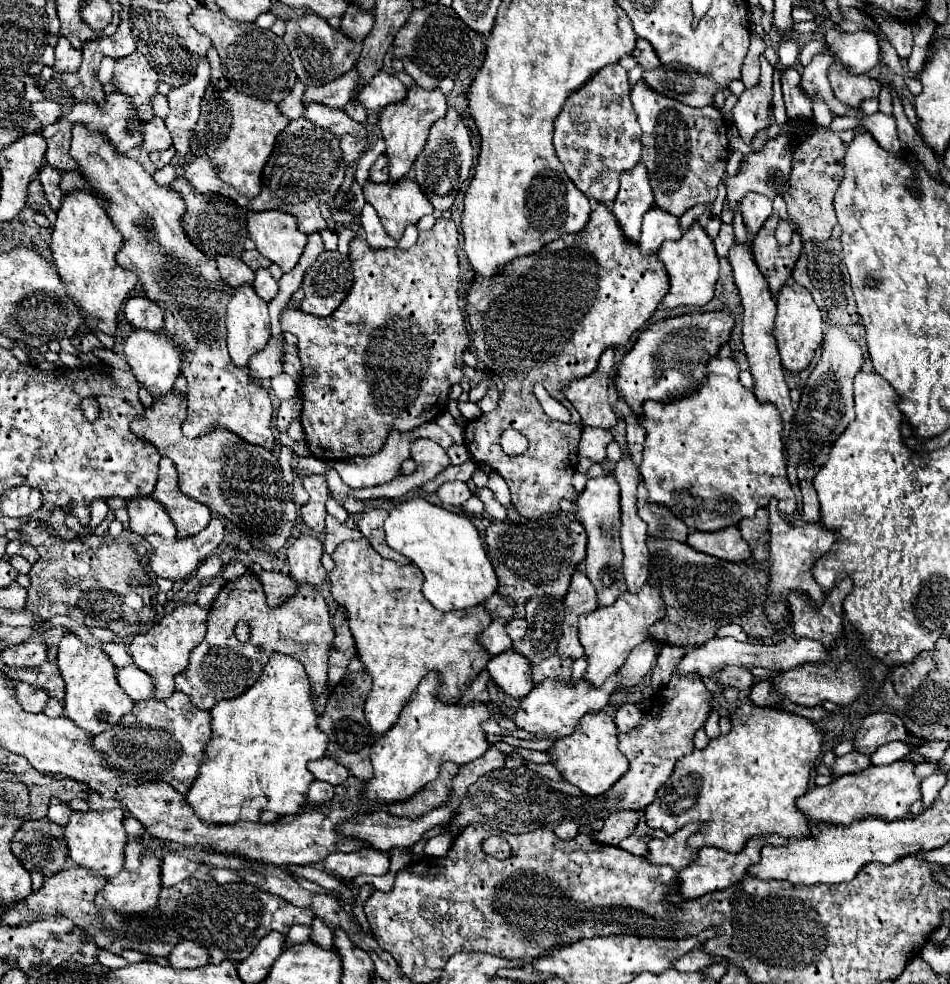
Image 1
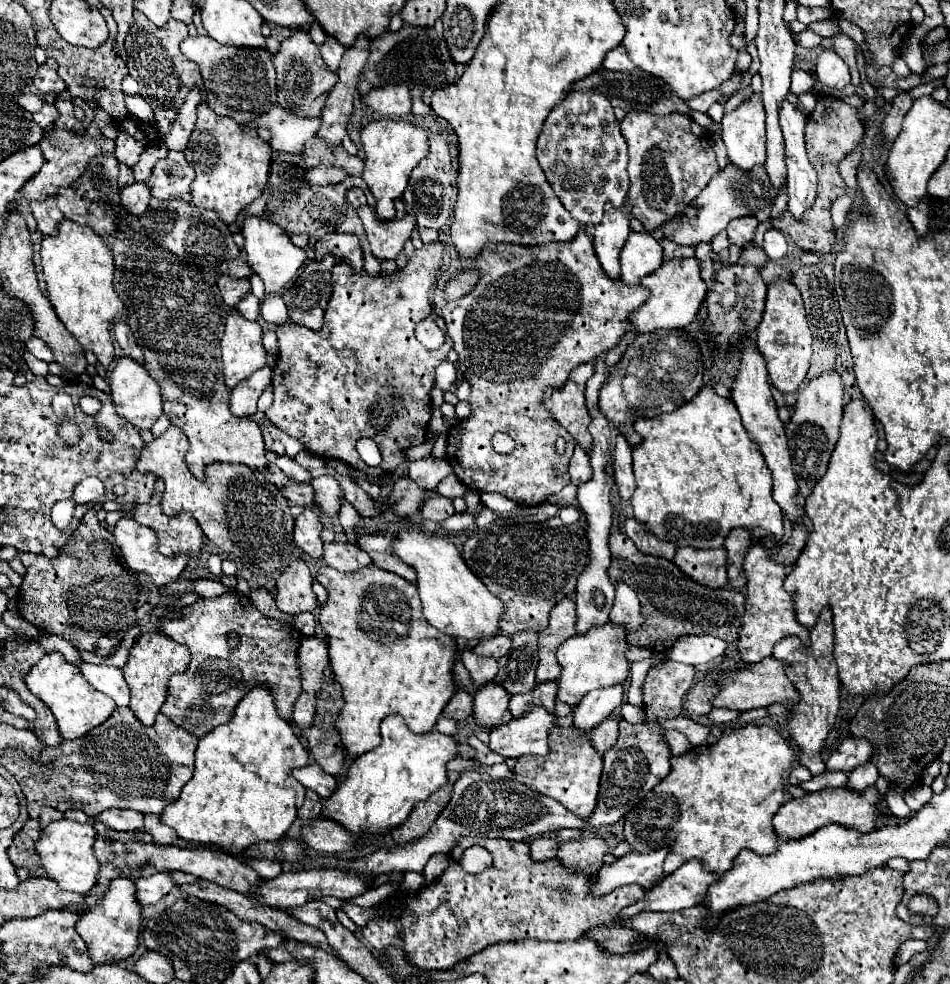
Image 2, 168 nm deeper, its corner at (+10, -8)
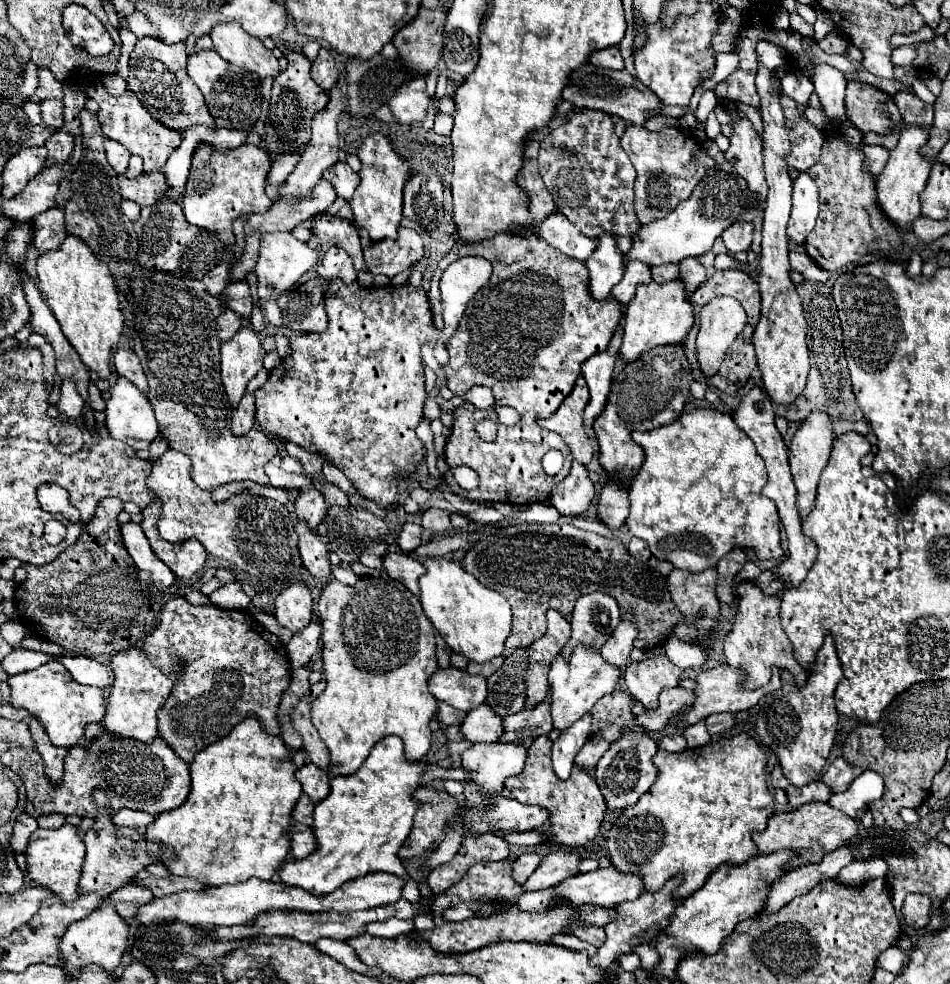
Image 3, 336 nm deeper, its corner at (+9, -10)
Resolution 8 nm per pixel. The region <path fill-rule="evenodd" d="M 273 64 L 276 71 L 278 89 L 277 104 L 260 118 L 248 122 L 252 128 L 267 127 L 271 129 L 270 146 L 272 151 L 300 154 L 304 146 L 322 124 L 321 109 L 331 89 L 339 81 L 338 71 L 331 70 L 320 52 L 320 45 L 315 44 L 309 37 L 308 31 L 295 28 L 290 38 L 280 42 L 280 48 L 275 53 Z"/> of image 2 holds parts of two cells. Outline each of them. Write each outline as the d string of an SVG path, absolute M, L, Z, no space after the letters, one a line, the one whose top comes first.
M295 28L293 36L281 41L280 48L274 55L273 64L278 89L277 103L299 116L320 115L331 89L339 81L339 76L338 71L327 66L321 56L320 45L311 40L308 31Z
M279 103L273 105L260 118L248 122L252 128L267 127L271 129L270 146L272 151L300 154L304 146L322 124L320 115L299 116L296 112L283 108Z

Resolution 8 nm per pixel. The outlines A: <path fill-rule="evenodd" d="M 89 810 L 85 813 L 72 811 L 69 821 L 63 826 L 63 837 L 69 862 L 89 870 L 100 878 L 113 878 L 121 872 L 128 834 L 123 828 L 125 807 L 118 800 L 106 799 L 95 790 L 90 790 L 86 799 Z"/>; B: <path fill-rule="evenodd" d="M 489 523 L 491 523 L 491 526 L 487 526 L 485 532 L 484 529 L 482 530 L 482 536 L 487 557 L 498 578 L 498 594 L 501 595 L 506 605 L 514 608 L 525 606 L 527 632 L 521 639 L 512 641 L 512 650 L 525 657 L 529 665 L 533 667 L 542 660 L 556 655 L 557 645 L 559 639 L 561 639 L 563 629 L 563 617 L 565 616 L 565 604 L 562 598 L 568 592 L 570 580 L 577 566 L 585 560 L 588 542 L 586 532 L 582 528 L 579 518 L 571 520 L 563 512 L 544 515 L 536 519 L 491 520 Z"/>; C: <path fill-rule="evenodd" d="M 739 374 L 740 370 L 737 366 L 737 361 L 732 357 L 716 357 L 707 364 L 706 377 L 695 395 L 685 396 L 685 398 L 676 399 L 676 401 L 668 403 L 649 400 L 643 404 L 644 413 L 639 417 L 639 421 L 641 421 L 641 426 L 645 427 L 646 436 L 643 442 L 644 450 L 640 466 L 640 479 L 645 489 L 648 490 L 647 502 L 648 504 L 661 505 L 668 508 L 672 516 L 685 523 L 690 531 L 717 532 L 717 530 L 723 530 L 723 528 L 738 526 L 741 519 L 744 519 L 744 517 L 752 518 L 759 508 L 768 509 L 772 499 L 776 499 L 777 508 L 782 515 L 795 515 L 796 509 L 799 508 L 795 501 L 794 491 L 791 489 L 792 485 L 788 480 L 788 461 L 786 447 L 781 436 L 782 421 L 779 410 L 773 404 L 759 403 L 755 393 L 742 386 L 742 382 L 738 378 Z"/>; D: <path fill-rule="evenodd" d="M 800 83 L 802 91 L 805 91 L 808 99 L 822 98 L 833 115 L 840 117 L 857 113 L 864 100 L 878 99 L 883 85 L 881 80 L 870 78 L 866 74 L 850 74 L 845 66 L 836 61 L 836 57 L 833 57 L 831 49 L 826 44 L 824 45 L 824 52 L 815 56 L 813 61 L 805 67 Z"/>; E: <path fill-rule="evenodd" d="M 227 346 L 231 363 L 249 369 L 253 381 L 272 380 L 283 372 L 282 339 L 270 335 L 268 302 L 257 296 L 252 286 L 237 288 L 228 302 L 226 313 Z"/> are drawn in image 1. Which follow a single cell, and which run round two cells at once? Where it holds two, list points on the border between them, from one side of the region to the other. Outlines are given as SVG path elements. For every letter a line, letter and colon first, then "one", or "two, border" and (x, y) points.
A: two, border (89, 809), (119, 808), (124, 812)
B: two, border (561, 599), (551, 596), (533, 596), (525, 606)
C: one
D: two, border (835, 60), (827, 71), (831, 91), (843, 103), (858, 108)
E: two, border (272, 337), (261, 350), (257, 351), (248, 360), (246, 366)

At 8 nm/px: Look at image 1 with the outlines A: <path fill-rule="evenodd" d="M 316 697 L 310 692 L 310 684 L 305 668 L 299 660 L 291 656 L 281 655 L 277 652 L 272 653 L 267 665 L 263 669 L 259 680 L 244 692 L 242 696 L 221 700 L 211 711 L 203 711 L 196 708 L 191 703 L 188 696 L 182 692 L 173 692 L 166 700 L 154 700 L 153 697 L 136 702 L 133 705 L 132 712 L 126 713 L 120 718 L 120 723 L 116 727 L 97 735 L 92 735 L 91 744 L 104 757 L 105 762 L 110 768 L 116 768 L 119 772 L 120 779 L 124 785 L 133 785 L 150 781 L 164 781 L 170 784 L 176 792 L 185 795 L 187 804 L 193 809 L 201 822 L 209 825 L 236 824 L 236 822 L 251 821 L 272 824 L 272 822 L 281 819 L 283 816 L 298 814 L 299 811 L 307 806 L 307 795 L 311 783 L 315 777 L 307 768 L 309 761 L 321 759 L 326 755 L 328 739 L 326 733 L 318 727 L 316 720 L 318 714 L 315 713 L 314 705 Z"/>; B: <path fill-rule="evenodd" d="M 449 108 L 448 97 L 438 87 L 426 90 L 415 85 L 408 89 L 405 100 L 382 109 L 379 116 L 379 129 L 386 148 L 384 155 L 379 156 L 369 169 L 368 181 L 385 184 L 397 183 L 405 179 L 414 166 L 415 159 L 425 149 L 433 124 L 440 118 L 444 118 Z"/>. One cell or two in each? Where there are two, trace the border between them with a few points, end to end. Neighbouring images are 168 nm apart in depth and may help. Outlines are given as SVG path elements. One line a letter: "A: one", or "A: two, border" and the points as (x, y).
A: two, border (210, 711), (210, 735), (202, 751), (202, 760), (199, 764), (198, 772), (186, 795)
B: two, border (383, 155), (387, 161), (389, 182)

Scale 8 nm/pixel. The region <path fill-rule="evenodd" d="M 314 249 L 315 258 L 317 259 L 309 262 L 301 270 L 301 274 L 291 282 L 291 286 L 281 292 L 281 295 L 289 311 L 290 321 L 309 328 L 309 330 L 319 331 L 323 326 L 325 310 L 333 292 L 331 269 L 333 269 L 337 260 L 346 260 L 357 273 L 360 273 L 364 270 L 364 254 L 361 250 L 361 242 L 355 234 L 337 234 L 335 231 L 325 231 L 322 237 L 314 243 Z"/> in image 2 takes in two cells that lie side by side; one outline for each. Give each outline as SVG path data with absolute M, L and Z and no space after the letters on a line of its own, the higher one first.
M324 232L322 237L314 243L315 258L323 260L326 254L333 254L337 260L346 260L352 268L360 273L363 268L363 250L361 242L355 234L337 234L334 232Z
M326 254L323 260L309 262L291 286L281 292L290 321L309 330L321 330L333 292L331 269L336 261L336 256Z

